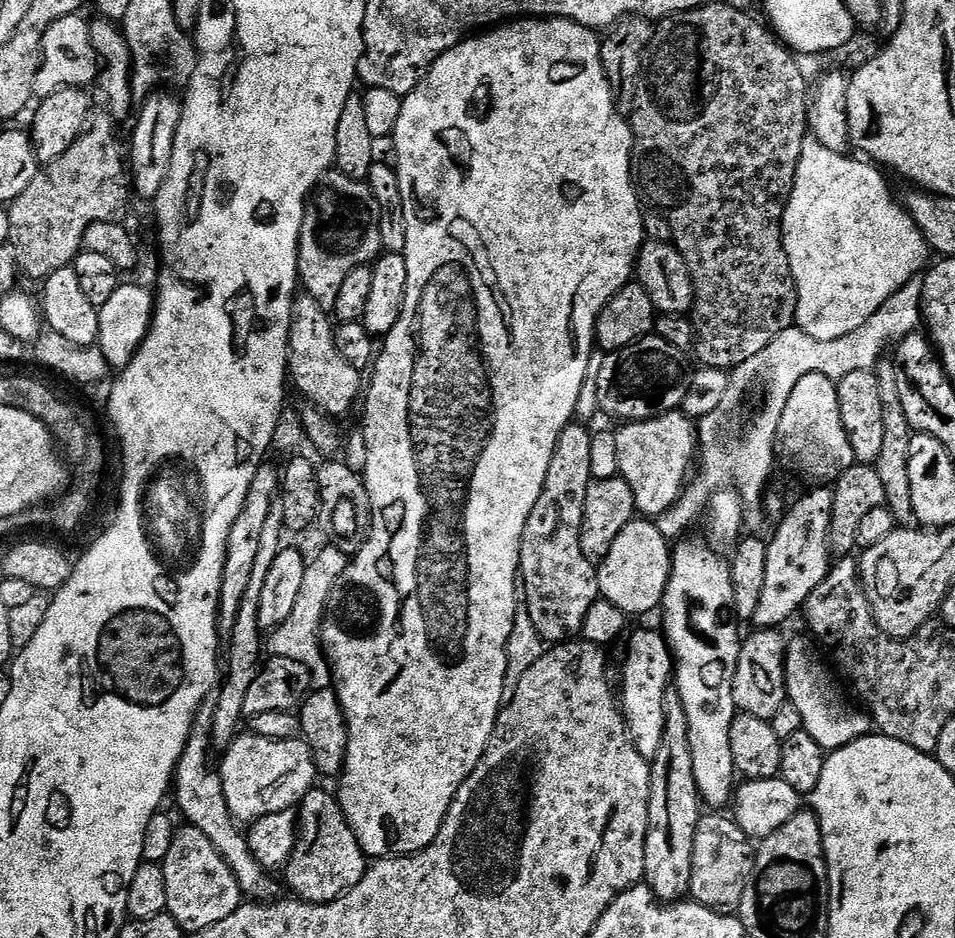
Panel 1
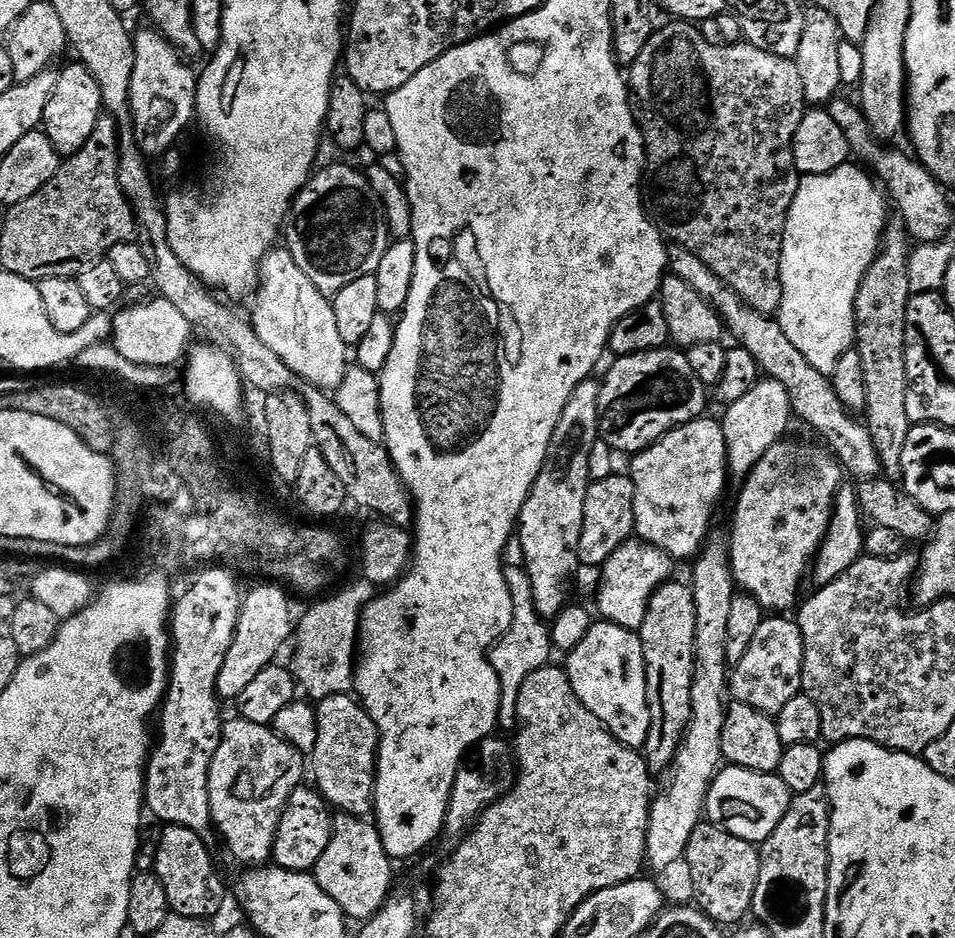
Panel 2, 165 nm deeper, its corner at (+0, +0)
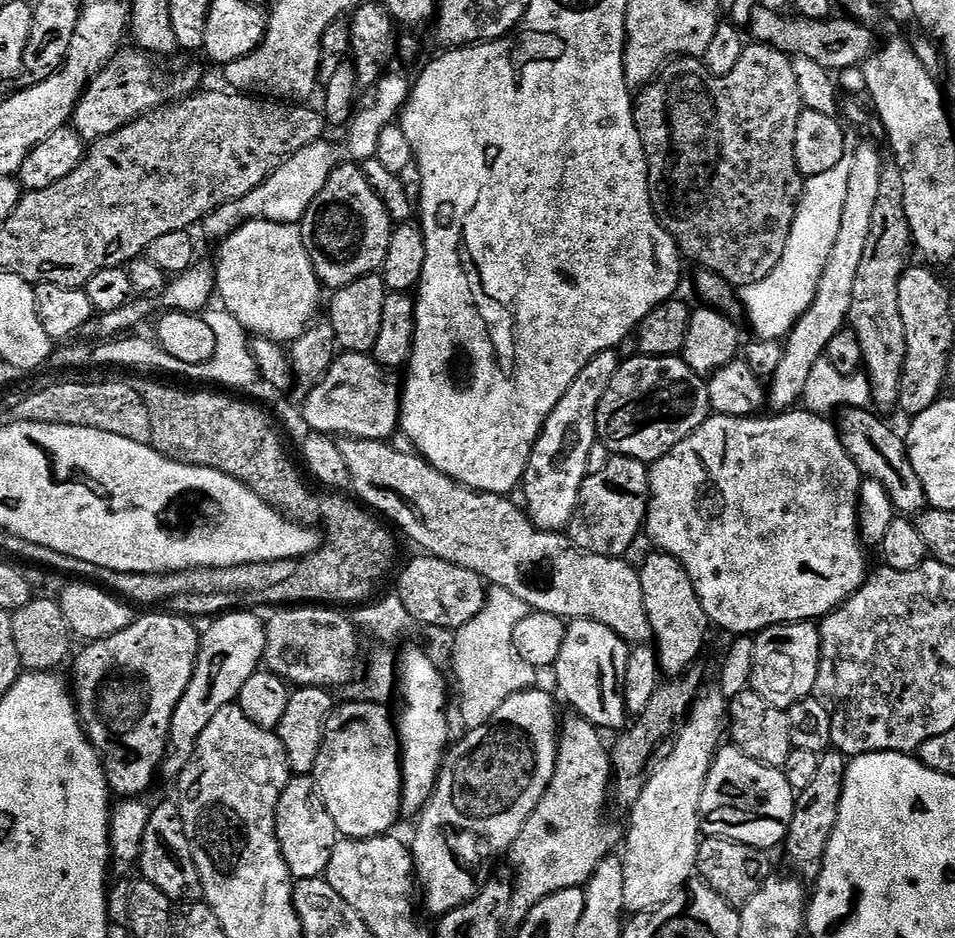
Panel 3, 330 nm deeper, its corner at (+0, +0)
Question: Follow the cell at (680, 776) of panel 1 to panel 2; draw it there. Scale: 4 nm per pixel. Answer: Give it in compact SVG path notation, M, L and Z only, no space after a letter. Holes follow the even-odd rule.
M674 583L661 585L649 598L649 609L638 631L646 662L646 702L650 706L650 734L642 755L653 774L667 773L692 721L692 683L696 673L694 594L687 583Z

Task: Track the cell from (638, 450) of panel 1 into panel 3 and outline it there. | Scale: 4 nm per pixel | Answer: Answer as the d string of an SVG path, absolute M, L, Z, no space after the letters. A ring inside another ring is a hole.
M789 410L779 414L757 414L755 416L718 416L709 415L698 430L694 430L674 450L651 465L648 474L648 518L643 531L646 540L652 543L653 549L665 552L690 574L694 590L702 602L702 610L709 621L724 632L732 632L733 637L752 636L779 624L798 624L816 622L839 608L844 601L864 585L870 575L868 560L864 557L865 545L856 522L856 507L860 501L861 474L854 466L850 454L843 448L837 425L821 413L807 410Z

